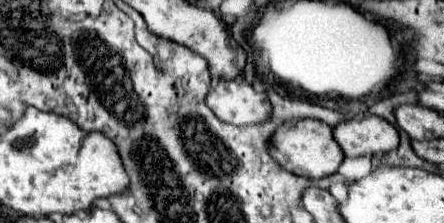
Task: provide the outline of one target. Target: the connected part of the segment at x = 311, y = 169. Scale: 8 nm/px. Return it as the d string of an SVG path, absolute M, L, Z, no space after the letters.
M311 118L301 120L293 128L281 126L273 136L271 154L283 168L287 168L289 172L293 172L297 176L305 176L305 178L331 176L339 170L339 166L345 158L343 150L339 148L337 140L333 138L333 128L321 120L311 120Z

